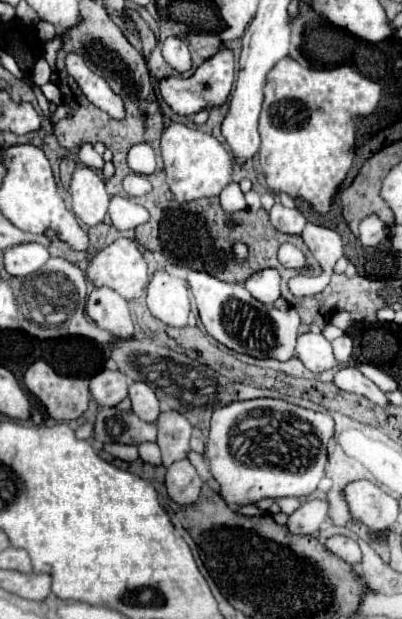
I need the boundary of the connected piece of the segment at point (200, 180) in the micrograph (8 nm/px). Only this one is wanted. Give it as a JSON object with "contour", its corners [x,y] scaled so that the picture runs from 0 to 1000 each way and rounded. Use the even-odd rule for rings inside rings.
{"contour":[[[420,200],[400,220],[400,252],[425,297],[425,310],[445,326],[475,326],[510,317],[545,317],[580,294],[580,252],[525,216],[470,207],[460,200]]]}

